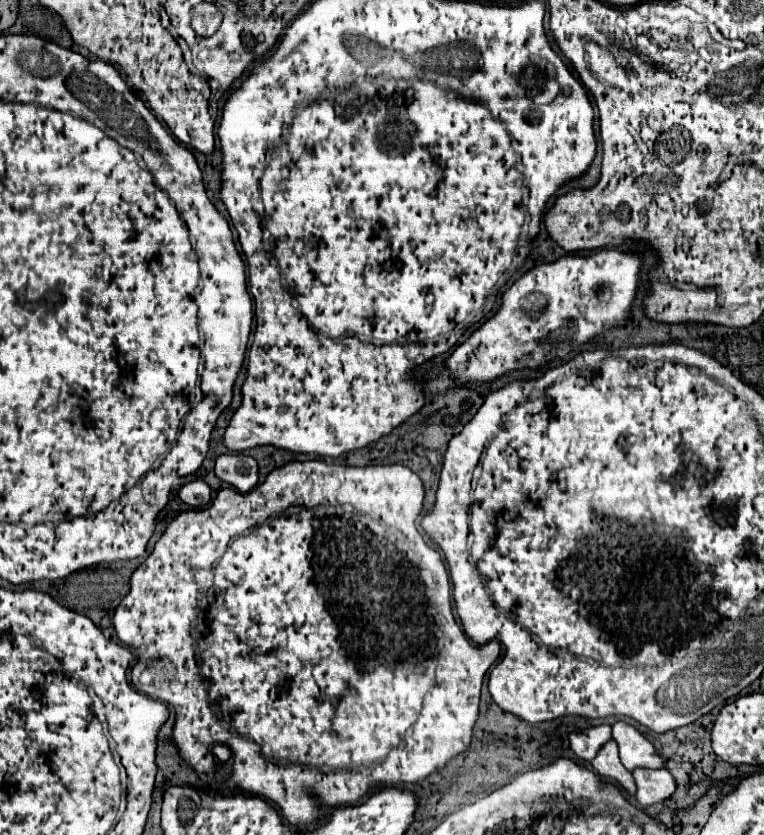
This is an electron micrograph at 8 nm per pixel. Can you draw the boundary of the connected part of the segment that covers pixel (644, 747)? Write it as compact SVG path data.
M616 721L612 725L612 737L620 747L620 759L622 765L632 771L636 767L648 767L648 769L660 769L664 767L662 759L654 751L654 745L630 723Z

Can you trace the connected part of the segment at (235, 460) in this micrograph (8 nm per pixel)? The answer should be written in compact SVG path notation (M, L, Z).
M242 453L220 455L214 465L214 473L220 481L230 483L238 491L246 493L258 483L258 463Z

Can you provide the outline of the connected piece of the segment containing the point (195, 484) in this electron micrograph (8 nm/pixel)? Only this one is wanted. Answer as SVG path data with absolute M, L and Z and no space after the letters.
M202 479L190 481L180 487L178 497L190 507L206 507L210 503L210 487Z

